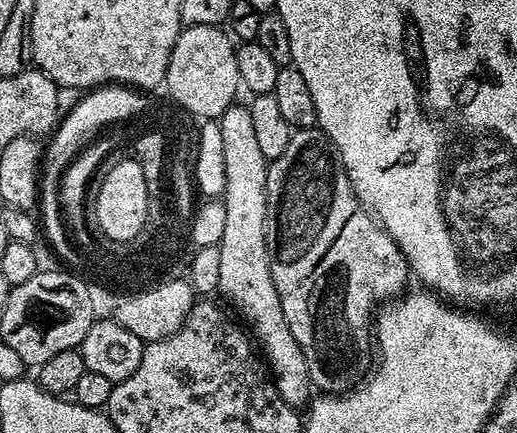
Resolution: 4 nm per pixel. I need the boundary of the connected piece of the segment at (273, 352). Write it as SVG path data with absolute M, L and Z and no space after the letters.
M233 102L220 115L218 123L222 130L223 161L226 162L226 186L222 197L226 206L226 230L222 230L218 245L222 258L218 292L236 307L235 315L243 321L251 339L258 345L278 394L282 394L291 408L300 410L313 399L314 385L302 346L298 346L294 334L290 334L290 326L286 326L286 314L282 314L282 302L272 277L266 246L266 194L270 162L258 147L254 122L247 106Z

